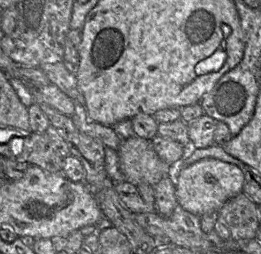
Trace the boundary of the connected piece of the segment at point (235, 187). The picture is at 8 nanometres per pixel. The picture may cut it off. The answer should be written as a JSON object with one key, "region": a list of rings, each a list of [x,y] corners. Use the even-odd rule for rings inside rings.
{"region":[[[205,158],[183,167],[175,180],[178,204],[196,216],[217,212],[225,202],[243,190],[244,174],[236,165],[215,158]]]}

